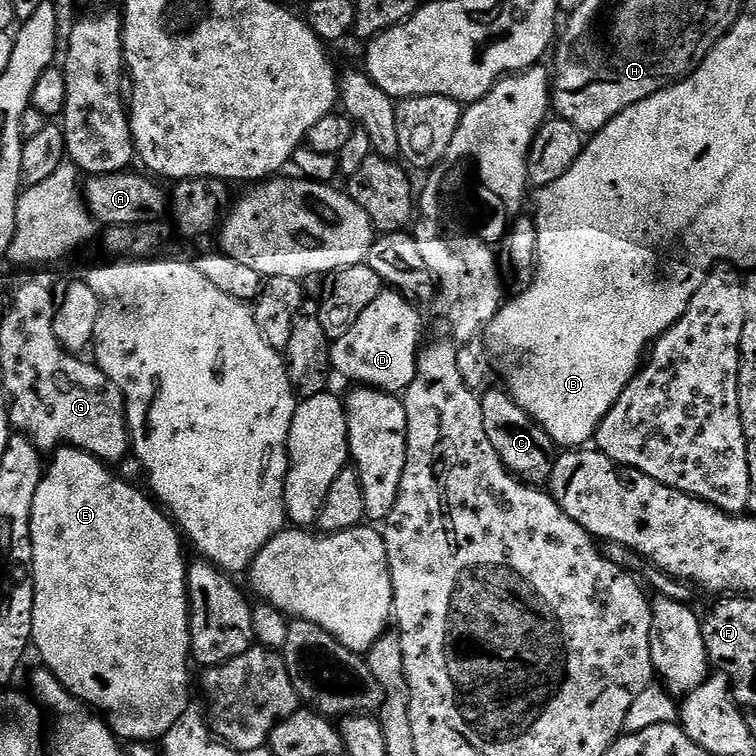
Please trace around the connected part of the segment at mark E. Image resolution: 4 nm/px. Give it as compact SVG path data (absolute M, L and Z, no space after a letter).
M61 446L55 449L54 455L51 457L50 463L47 465L42 482L38 486L38 490L34 494L34 506L32 507L32 549L34 550L34 610L32 611L32 642L31 647L36 648L36 652L40 655L39 663L47 668L58 678L58 682L62 682L62 686L72 696L76 696L79 700L83 700L89 708L106 717L106 723L117 737L124 742L156 742L163 738L172 726L183 716L183 712L190 705L188 699L188 664L190 665L190 657L192 655L192 639L190 638L190 614L188 613L188 564L184 560L184 548L181 533L178 531L177 525L166 515L165 509L147 491L139 492L132 484L127 484L120 476L115 476L111 472L109 465L91 456L88 452L82 451L80 448L71 446Z

